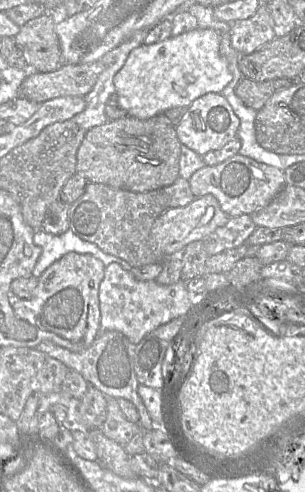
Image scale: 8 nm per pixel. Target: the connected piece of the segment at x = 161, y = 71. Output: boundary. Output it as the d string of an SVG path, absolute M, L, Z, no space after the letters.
M199 28L171 36L168 39L134 48L123 67L115 74L115 94L122 100L122 107L129 116L149 119L173 107L188 107L195 99L206 93L221 93L233 79L228 61L220 53L220 34L211 28Z

